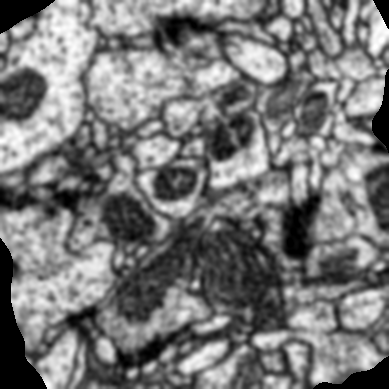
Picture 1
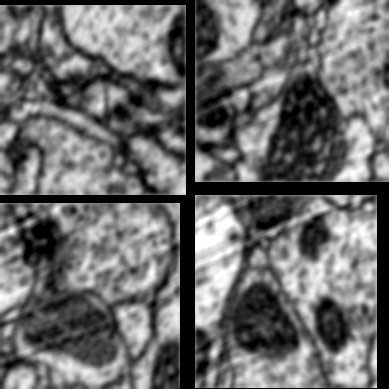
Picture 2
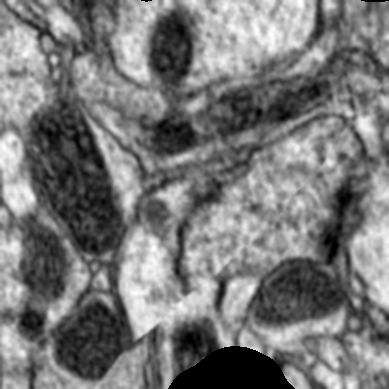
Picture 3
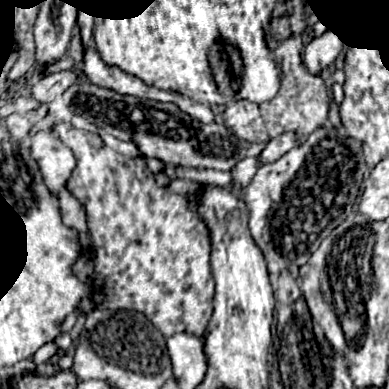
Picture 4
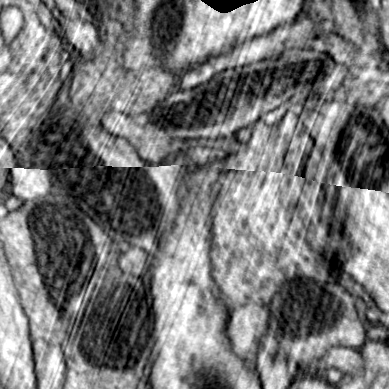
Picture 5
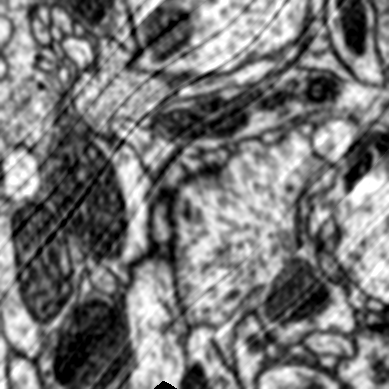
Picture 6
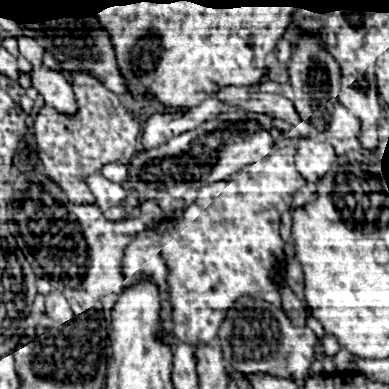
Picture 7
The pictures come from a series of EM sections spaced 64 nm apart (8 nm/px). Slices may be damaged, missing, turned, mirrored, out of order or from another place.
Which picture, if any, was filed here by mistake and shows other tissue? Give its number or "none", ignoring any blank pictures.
1

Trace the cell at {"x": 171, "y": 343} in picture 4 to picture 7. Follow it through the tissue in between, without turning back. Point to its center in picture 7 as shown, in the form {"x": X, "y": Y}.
{"x": 186, "y": 382}

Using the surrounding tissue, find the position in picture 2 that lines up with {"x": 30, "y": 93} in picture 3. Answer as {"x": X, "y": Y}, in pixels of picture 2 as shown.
{"x": 335, "y": 75}

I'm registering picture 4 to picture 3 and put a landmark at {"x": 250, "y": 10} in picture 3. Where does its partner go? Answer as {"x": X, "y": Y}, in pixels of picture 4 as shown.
{"x": 156, "y": 36}

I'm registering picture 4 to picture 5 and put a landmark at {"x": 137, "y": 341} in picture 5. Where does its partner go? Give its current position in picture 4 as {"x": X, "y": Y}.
{"x": 282, "y": 372}

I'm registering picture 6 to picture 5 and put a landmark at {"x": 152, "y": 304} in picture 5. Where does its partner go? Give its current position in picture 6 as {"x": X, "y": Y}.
{"x": 125, "y": 319}

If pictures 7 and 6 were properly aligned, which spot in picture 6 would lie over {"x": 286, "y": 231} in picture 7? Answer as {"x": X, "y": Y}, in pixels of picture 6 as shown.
{"x": 297, "y": 217}

